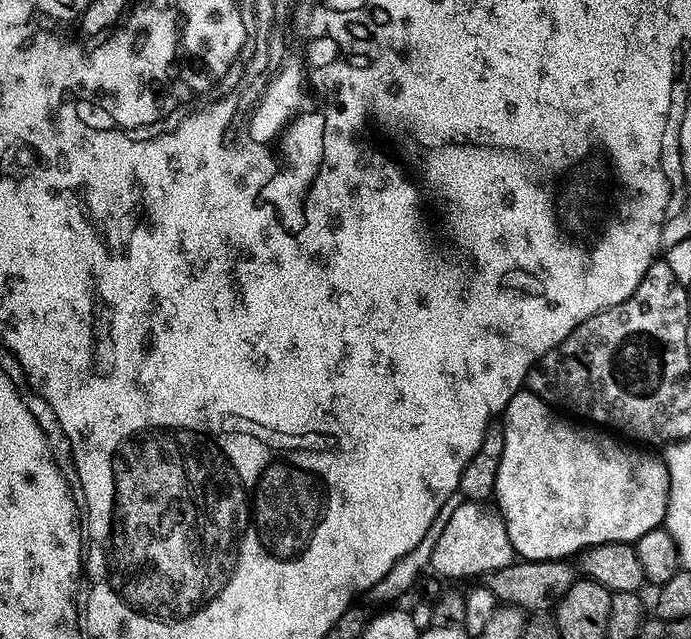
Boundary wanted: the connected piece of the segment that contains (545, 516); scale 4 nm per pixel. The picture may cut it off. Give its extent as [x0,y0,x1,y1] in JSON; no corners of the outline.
[494,390,668,560]

